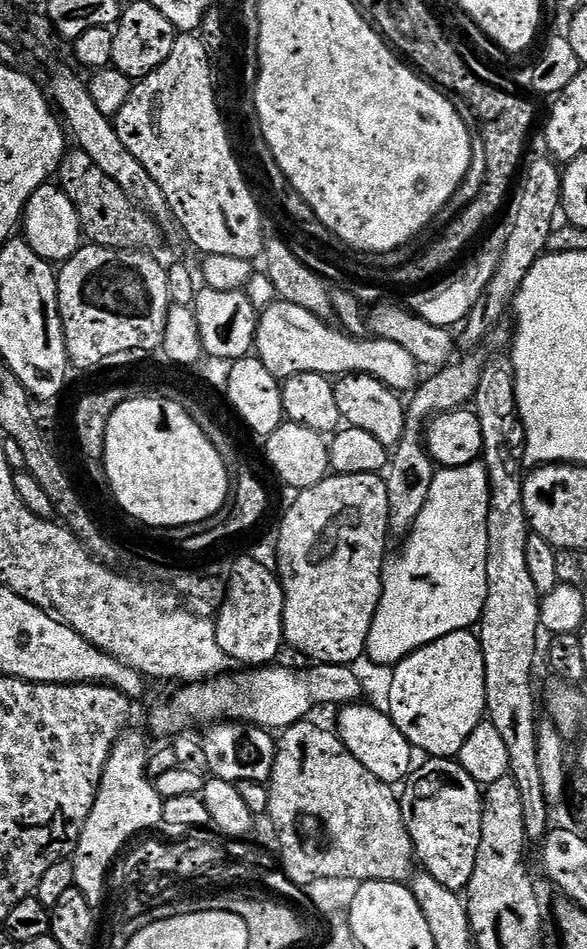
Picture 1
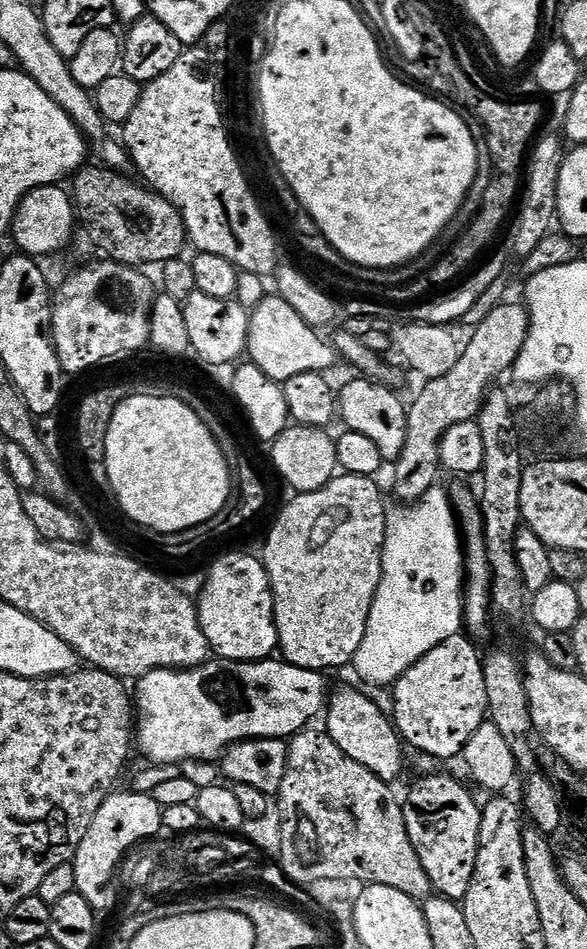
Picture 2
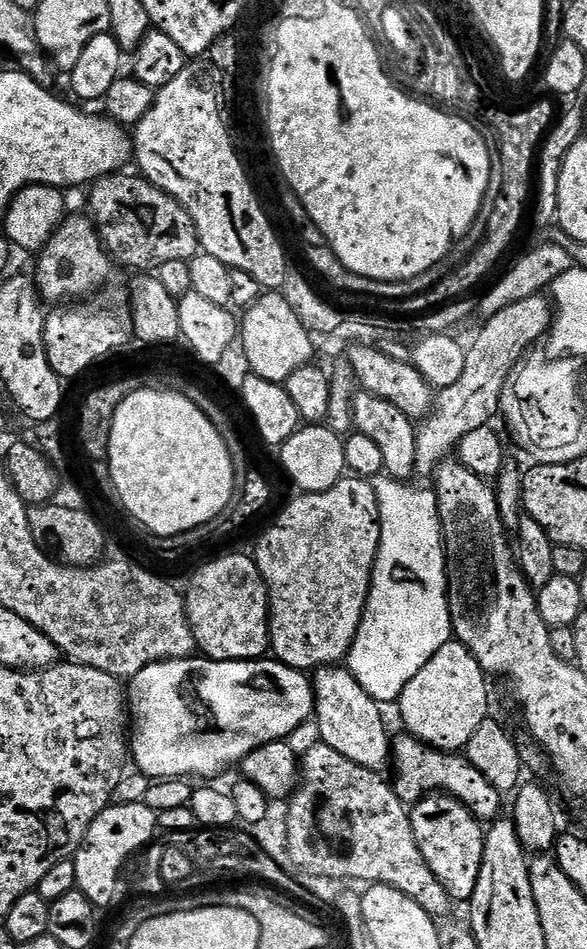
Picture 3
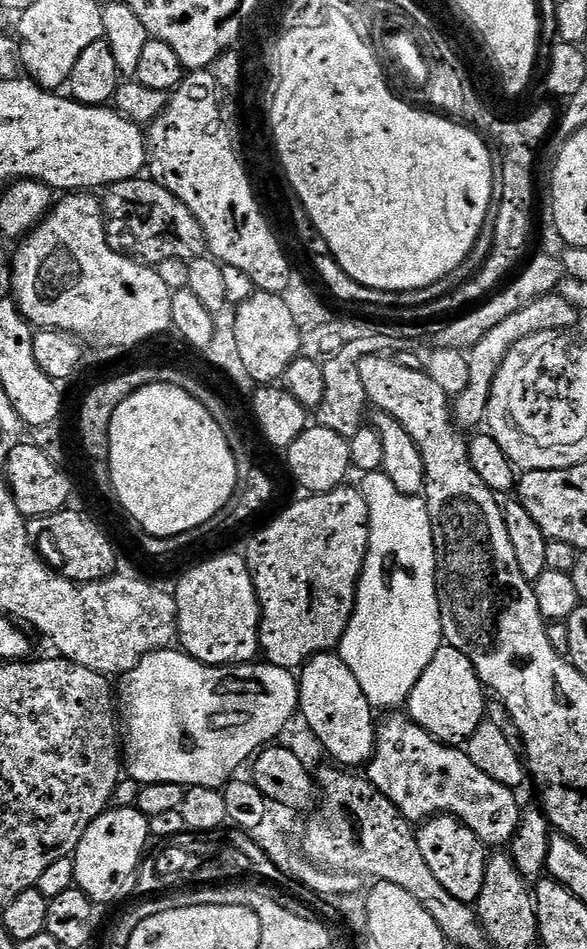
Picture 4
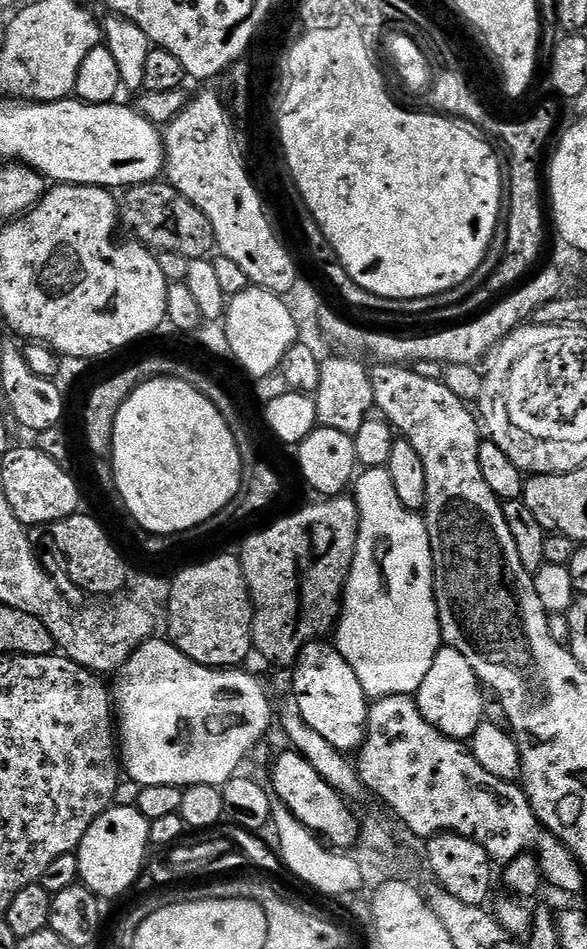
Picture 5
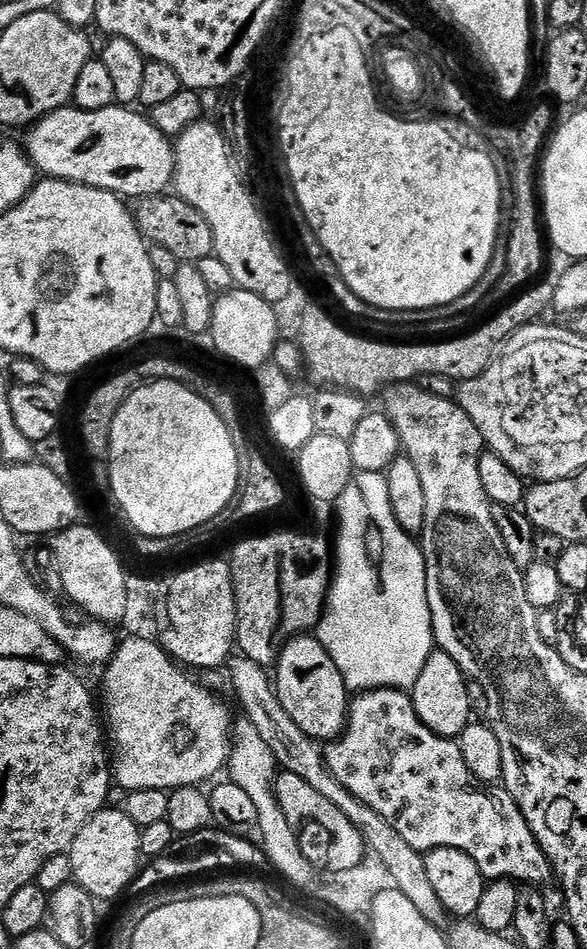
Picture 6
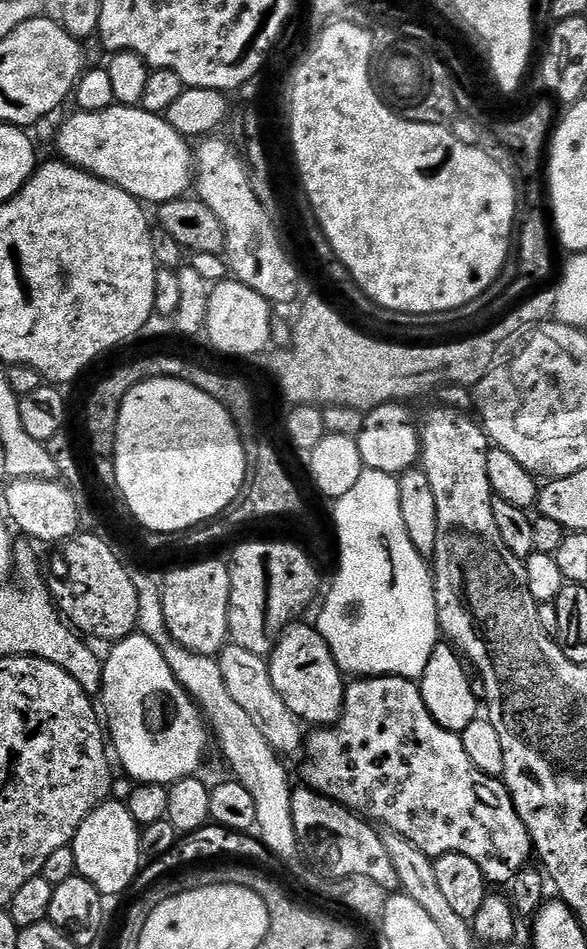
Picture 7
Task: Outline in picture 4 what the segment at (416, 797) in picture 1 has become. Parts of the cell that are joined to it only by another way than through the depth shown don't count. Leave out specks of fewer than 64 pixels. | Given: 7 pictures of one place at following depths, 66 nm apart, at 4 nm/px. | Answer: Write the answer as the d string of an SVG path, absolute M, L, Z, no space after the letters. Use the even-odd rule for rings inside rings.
M434 816L419 825L416 841L418 850L422 850L422 858L426 858L426 866L430 866L430 874L434 874L434 878L438 878L438 882L442 882L442 886L446 886L446 890L458 898L458 902L475 905L482 893L490 856L474 830L452 816Z

